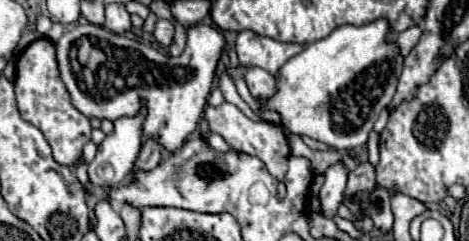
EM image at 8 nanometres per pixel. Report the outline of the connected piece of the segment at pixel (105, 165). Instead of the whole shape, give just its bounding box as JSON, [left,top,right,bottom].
[89,99,147,187]

